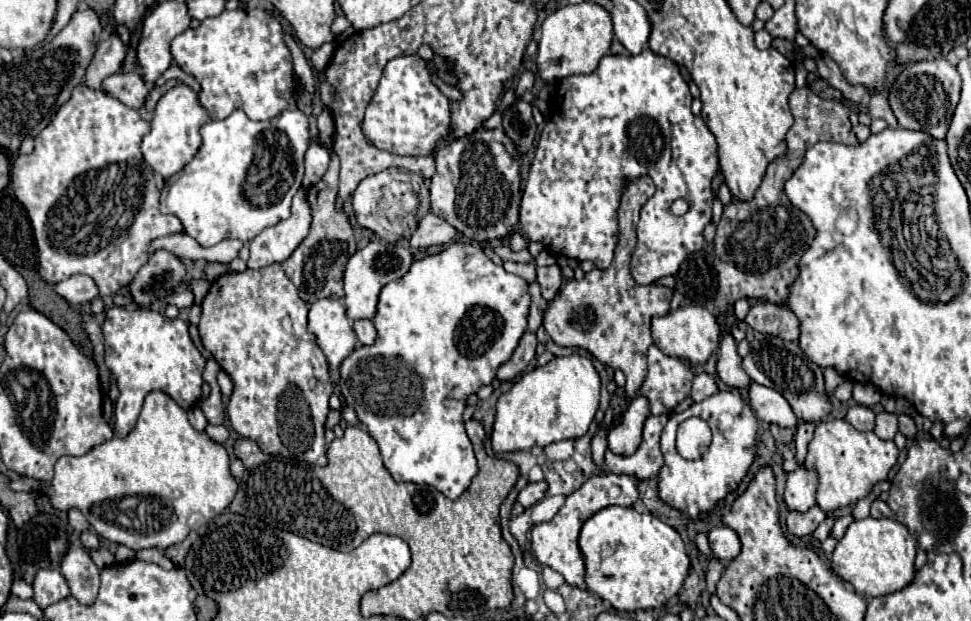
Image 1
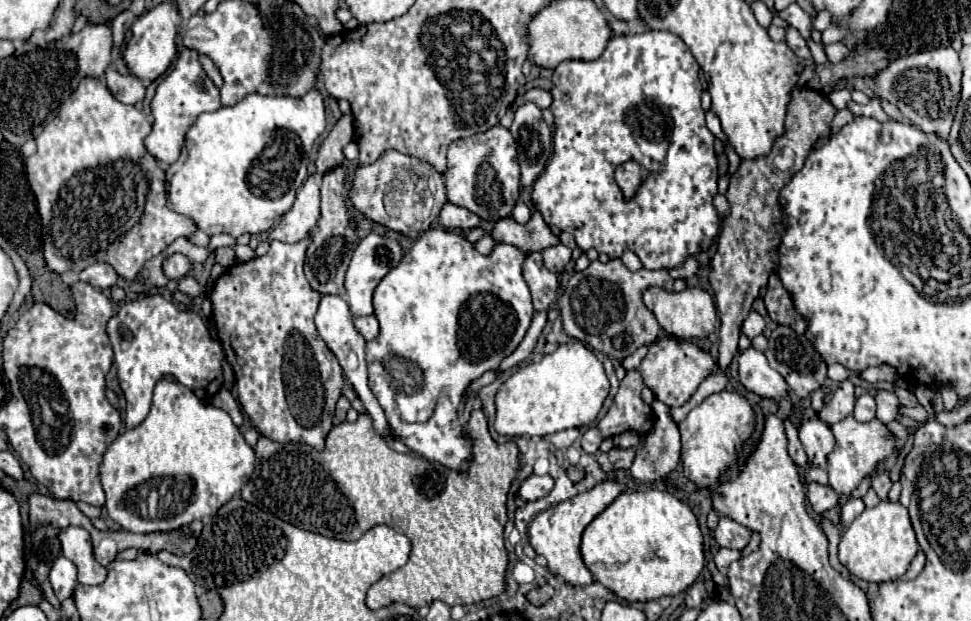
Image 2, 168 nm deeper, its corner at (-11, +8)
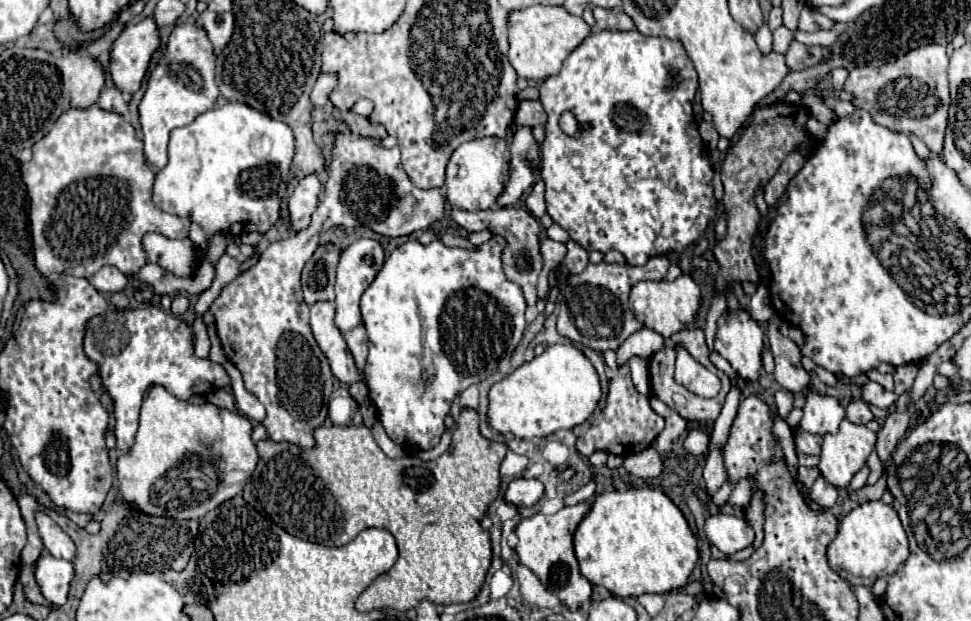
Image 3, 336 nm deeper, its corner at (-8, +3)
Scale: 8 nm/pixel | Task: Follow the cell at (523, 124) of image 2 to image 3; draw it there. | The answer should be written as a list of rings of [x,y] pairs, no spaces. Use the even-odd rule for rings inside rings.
[[[518,127],[514,141],[510,143],[510,177],[504,185],[504,193],[498,197],[500,207],[518,203],[520,195],[534,185],[540,177],[540,147],[528,127]]]

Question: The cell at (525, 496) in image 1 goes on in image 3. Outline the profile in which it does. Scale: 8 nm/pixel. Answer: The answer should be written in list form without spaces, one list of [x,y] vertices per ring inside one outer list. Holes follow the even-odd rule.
[[[514,479],[506,493],[504,499],[516,507],[532,507],[534,503],[538,503],[538,499],[544,495],[544,485],[538,479]]]

